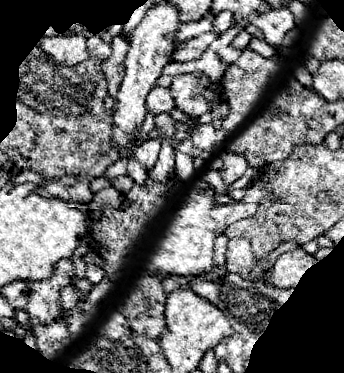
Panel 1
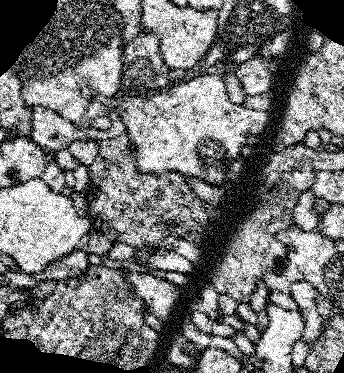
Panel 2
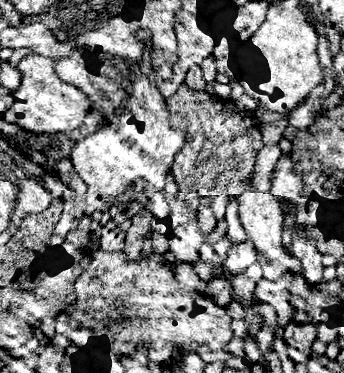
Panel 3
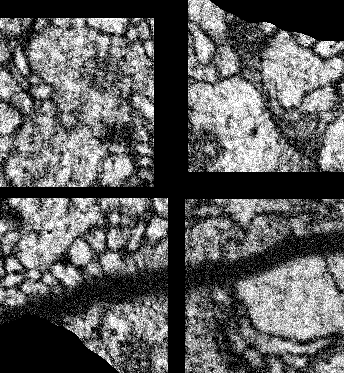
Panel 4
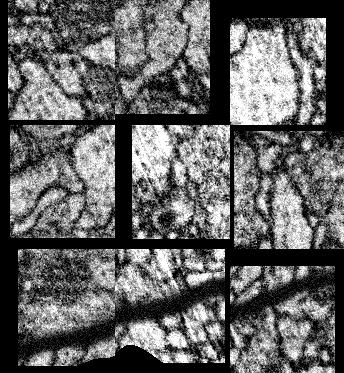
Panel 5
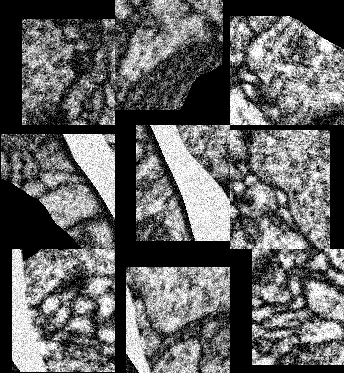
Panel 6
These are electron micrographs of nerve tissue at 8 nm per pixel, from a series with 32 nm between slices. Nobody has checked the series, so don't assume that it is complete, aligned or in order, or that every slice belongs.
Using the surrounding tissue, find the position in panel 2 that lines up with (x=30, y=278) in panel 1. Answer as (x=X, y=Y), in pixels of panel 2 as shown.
(x=22, y=186)

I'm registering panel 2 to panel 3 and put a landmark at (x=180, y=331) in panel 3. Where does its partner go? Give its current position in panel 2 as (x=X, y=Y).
(x=243, y=253)

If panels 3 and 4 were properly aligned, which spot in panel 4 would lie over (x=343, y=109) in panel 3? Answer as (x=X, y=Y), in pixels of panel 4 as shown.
(x=222, y=347)

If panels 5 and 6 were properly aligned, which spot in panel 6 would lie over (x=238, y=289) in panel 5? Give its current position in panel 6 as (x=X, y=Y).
(x=307, y=329)

